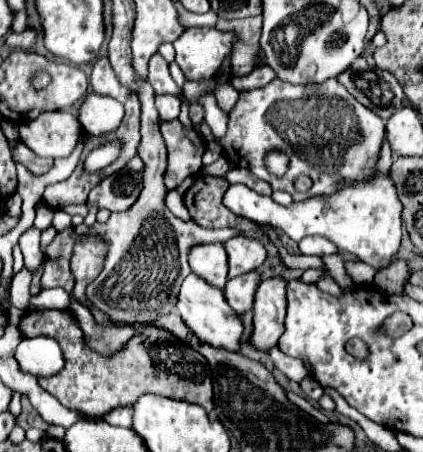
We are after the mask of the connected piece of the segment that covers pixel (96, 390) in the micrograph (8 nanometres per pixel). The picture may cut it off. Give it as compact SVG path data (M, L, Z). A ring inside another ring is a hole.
M27 310L19 328L23 338L47 334L59 340L59 346L65 350L65 368L55 376L39 380L39 386L55 396L65 408L79 410L87 418L101 418L113 408L133 406L141 394L159 394L199 404L207 412L213 410L213 376L207 358L153 324L133 324L141 334L131 338L125 348L111 358L99 356L85 344L77 320L67 312Z

